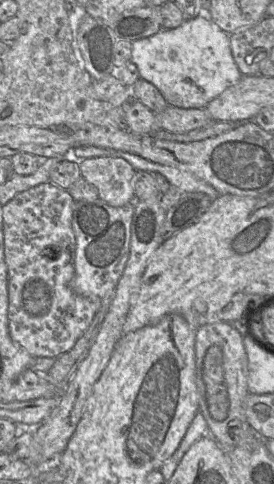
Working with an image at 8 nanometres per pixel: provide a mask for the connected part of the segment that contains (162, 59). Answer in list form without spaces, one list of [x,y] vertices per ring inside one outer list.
[[[203,16],[184,21],[175,29],[162,29],[153,36],[134,41],[131,61],[139,70],[139,79],[155,85],[168,106],[183,109],[205,108],[210,101],[243,77],[232,55],[230,34],[222,31],[211,19]]]

